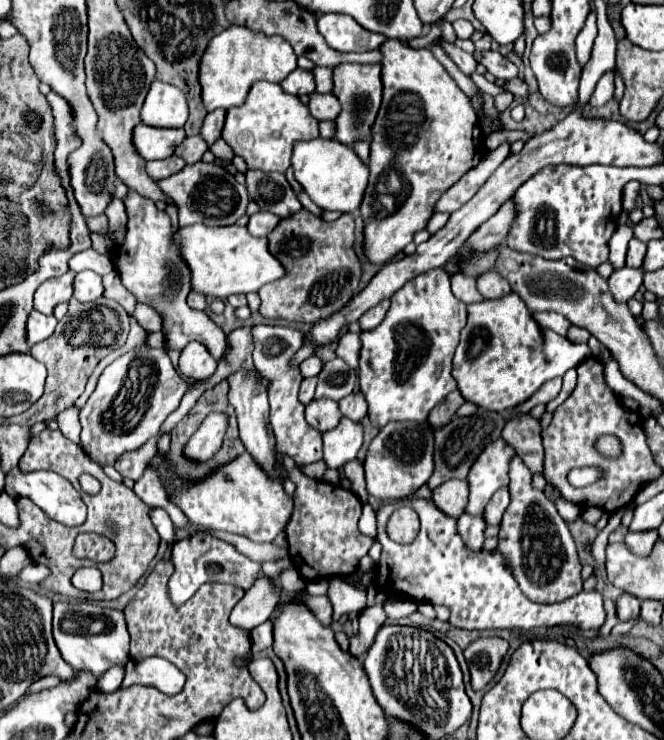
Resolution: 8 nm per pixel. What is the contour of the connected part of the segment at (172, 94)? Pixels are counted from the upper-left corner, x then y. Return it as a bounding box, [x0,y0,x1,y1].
[141,80,189,128]

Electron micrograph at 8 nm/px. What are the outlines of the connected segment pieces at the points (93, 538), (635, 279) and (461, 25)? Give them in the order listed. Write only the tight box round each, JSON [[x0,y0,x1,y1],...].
[[73,534,113,562],[609,266,643,300],[453,20,473,38]]

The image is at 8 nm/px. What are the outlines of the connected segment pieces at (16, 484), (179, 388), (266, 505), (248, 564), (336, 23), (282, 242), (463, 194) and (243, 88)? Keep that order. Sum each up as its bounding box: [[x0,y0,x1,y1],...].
[[5,468,85,526],[81,346,189,464],[151,452,293,542],[169,532,261,604],[317,14,387,52],[259,208,363,322],[435,142,509,214],[201,26,297,108]]

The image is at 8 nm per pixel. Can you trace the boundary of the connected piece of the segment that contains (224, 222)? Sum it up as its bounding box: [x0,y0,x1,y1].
[159,164,247,228]

